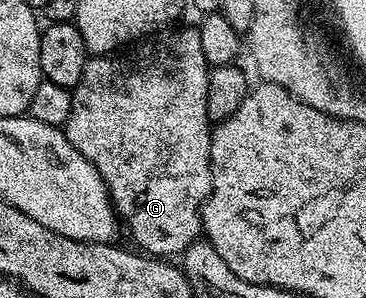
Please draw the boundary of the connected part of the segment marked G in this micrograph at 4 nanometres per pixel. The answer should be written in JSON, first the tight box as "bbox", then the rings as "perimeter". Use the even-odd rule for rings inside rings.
{"bbox":[65,28,213,259],"perimeter":[[[198,28],[175,29],[160,32],[126,51],[116,52],[114,55],[95,55],[88,60],[81,79],[75,84],[71,98],[73,99],[73,111],[69,115],[65,126],[65,132],[69,143],[93,163],[93,167],[103,176],[107,185],[107,192],[111,194],[111,204],[115,212],[121,218],[122,224],[131,232],[131,237],[136,241],[138,248],[144,254],[154,255],[160,259],[171,259],[176,255],[182,255],[194,241],[200,240],[203,233],[203,204],[211,193],[211,134],[213,122],[207,115],[207,96],[209,95],[209,75],[211,69],[206,61],[205,52],[201,47],[201,35]]]}

